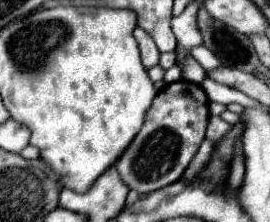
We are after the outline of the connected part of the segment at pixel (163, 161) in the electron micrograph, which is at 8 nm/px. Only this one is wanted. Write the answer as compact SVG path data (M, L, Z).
M176 81L158 91L144 117L142 129L116 161L116 169L128 189L138 191L140 195L148 195L152 191L168 187L170 183L176 183L196 155L200 143L204 141L206 123L208 97L202 85Z

